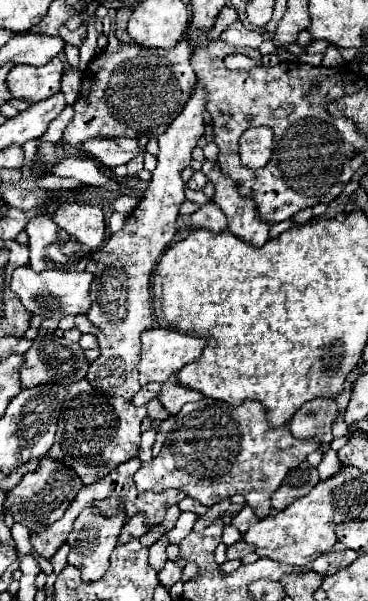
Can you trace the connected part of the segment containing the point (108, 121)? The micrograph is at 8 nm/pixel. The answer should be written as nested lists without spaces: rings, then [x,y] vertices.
[[[183,37],[177,47],[173,49],[145,49],[139,45],[121,45],[115,41],[115,51],[107,51],[107,47],[97,53],[87,69],[83,71],[83,83],[79,91],[79,99],[73,105],[74,116],[71,123],[65,127],[61,143],[67,143],[71,149],[65,149],[67,157],[85,157],[79,151],[81,143],[91,137],[131,137],[131,139],[149,139],[161,135],[169,123],[181,113],[183,105],[187,103],[191,89],[195,85],[195,71],[191,69],[191,45]]]

